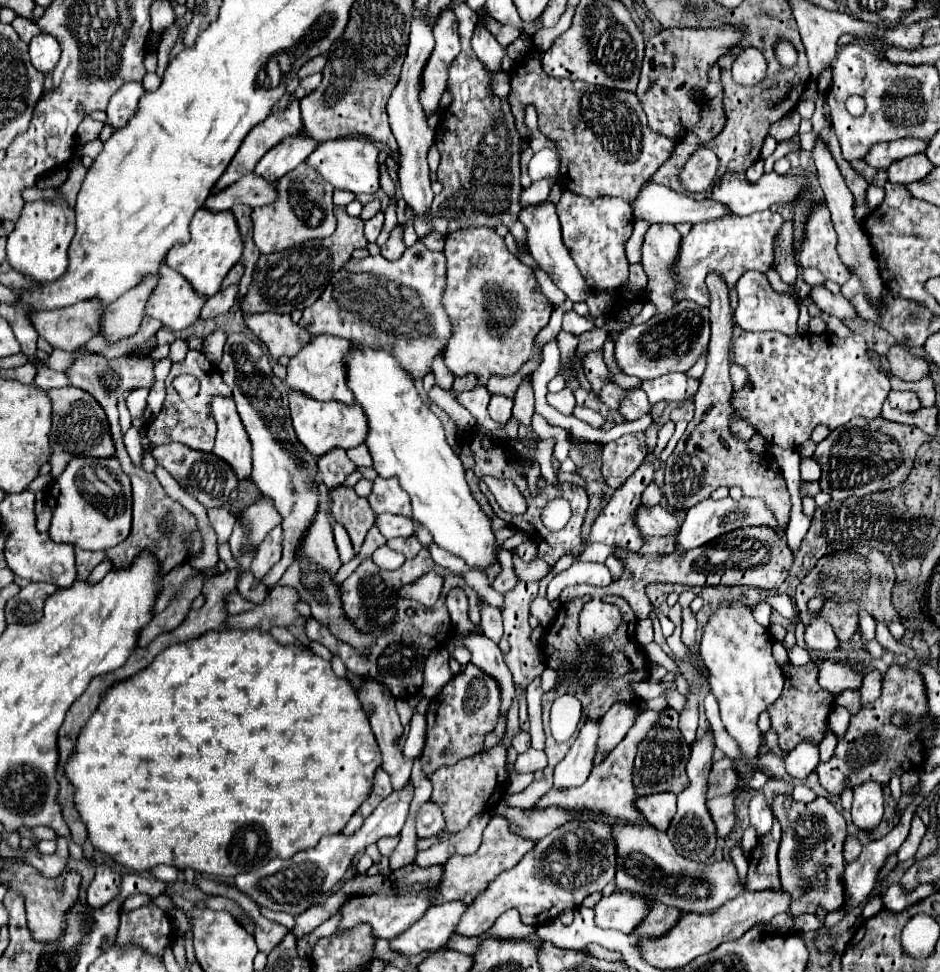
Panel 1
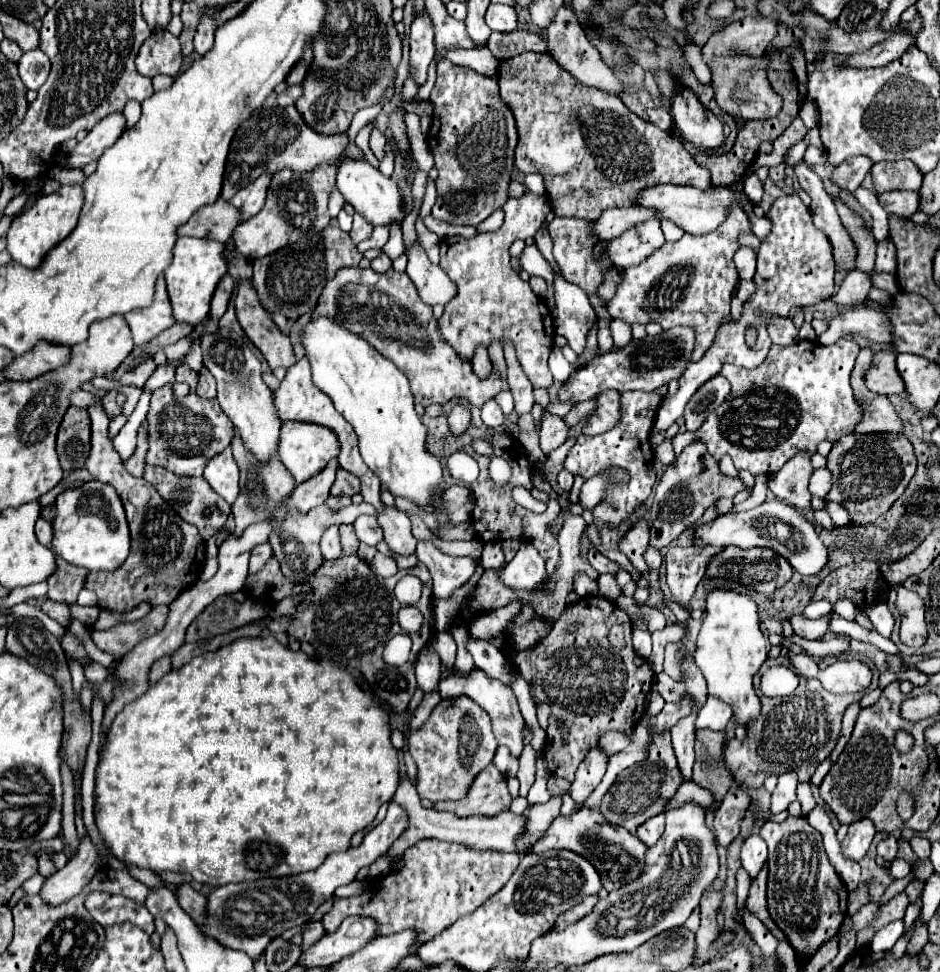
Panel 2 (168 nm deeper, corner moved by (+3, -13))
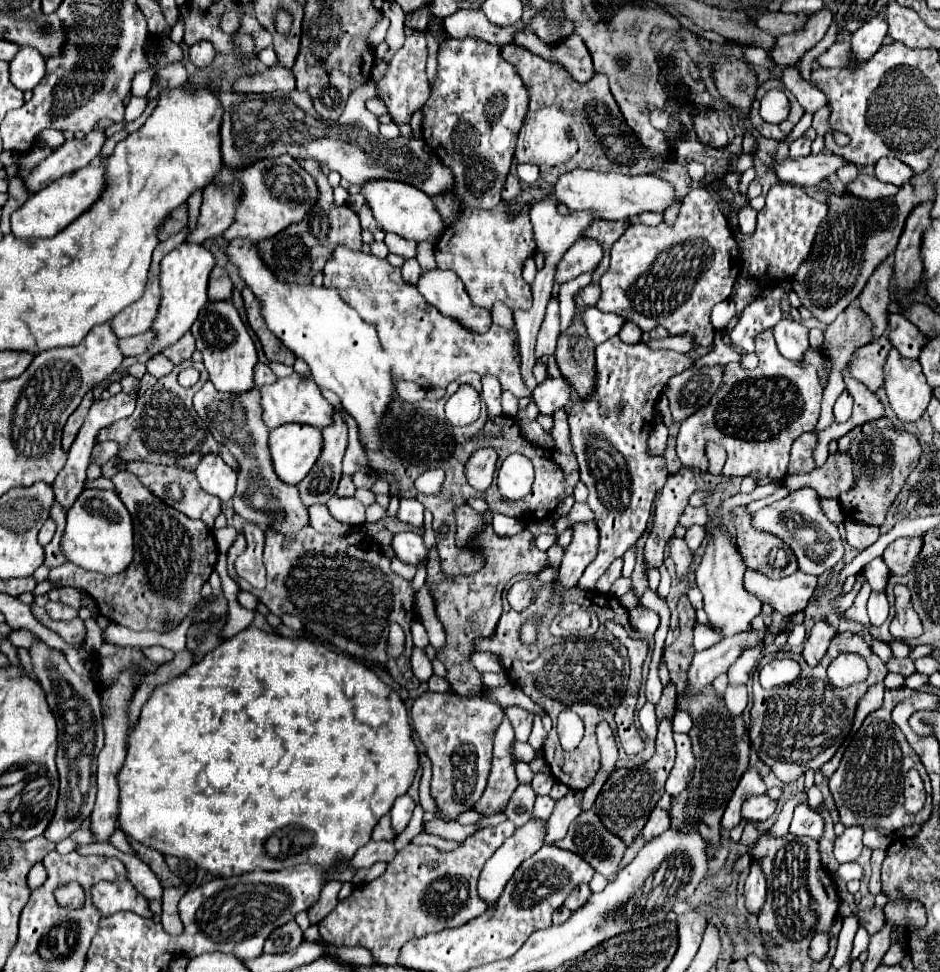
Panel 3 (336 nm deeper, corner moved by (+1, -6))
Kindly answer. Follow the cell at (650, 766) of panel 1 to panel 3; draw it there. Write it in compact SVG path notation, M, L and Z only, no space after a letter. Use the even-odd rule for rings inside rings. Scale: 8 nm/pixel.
M662 717L658 721L658 737L656 737L656 753L652 755L652 759L648 759L642 767L634 767L634 769L616 769L608 781L604 783L594 809L598 813L598 817L602 819L602 823L614 833L618 835L626 845L630 845L634 841L634 837L638 835L638 831L644 827L648 815L652 813L656 801L662 797L664 793L664 783L668 779L668 773L674 765L674 739L672 739L672 721Z

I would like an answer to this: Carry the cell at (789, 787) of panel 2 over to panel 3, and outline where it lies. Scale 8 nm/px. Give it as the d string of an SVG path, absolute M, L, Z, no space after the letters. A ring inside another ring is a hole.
M758 795L758 797L750 797L746 799L746 803L742 805L742 817L748 821L766 821L774 815L778 801L774 801L768 795Z

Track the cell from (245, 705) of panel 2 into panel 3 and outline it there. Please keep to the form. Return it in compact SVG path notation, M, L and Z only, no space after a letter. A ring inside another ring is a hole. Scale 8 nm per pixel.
M248 627L206 653L202 661L194 663L186 673L172 677L166 685L158 685L144 703L140 719L132 727L128 739L126 761L118 771L118 829L136 843L148 843L162 855L194 861L200 869L220 877L242 875L254 869L280 871L300 863L328 865L338 855L352 859L354 853L370 841L372 827L392 809L396 797L408 791L416 769L418 747L412 741L408 711L400 695L382 683L374 671L344 653L328 649L324 643L302 637L288 639L258 627Z

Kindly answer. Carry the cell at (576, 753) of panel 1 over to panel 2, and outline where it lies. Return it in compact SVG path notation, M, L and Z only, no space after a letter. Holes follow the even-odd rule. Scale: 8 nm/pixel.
M554 796L550 802L532 806L526 812L526 828L514 840L516 852L520 856L528 854L534 848L534 844L544 836L544 832L550 828L550 824L554 822L554 818L560 814L560 800L562 800L560 796Z

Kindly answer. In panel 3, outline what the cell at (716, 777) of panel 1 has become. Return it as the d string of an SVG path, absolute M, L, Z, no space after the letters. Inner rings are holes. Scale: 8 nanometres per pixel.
M850 631L838 633L830 641L830 647L828 647L824 659L812 669L804 663L802 653L796 653L796 651L778 651L778 653L764 655L752 677L754 679L754 697L752 697L752 711L750 711L752 723L750 723L750 731L748 731L750 743L758 755L758 759L770 771L774 771L774 775L782 783L796 781L800 775L804 775L806 769L818 771L826 761L832 759L836 749L842 745L842 741L850 733L858 699L866 693L866 689L870 685L882 681L886 677L886 673L888 673L888 669L886 669L884 661L880 661L880 657L872 653L872 649L868 647L868 643L862 637L858 637ZM844 651L860 653L868 661L870 677L864 683L850 685L848 689L834 689L826 677L826 667L838 653L844 653ZM774 657L792 657L792 659L800 661L802 671L794 683L780 685L780 687L766 691L758 683L758 671Z

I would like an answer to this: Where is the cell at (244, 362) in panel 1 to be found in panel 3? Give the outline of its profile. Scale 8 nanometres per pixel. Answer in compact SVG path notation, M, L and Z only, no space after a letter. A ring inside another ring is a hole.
M230 301L220 303L208 303L200 315L198 321L192 325L192 335L196 337L196 347L204 355L206 369L210 373L210 381L218 391L224 393L246 393L252 391L254 385L254 367L258 363L258 353L254 347L254 341L242 323L236 307Z

